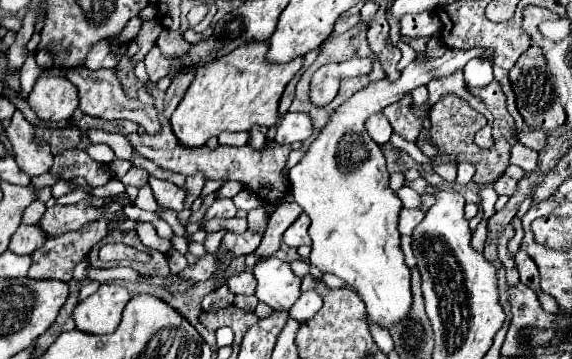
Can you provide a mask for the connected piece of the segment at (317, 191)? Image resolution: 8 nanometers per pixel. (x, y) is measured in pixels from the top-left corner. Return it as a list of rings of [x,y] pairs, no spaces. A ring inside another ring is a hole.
[[[483,47],[447,49],[443,57],[433,59],[425,55],[423,61],[411,61],[397,81],[381,79],[365,85],[333,111],[329,125],[321,129],[303,159],[289,171],[295,203],[311,219],[313,245],[307,263],[353,285],[367,307],[367,319],[377,321],[385,329],[403,319],[411,309],[411,273],[399,249],[397,221],[401,201],[389,187],[385,155],[367,135],[365,121],[371,113],[379,113],[411,89],[461,71],[469,59],[489,59],[493,63],[493,51]]]

